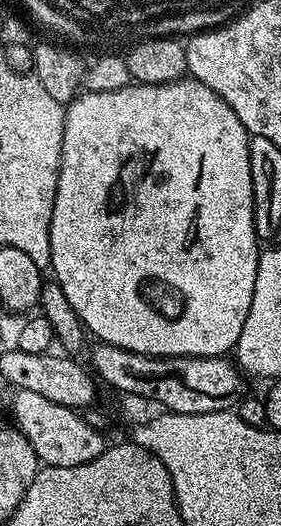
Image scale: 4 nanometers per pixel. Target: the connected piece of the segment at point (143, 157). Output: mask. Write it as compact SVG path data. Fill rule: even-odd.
M183 77L171 83L140 83L124 89L112 89L111 91L86 91L79 94L74 102L65 108L66 120L64 121L64 141L62 142L62 156L60 157L60 169L56 181L56 197L52 205L52 221L50 222L50 266L54 271L53 282L64 289L64 297L68 297L72 309L80 317L82 326L97 342L116 345L120 349L128 349L132 353L141 355L155 355L156 357L212 357L213 355L225 356L233 352L234 346L238 344L240 333L244 329L244 320L248 318L248 309L252 305L252 293L256 289L256 269L258 268L258 256L260 254L260 240L254 228L254 194L252 193L252 165L250 164L250 132L240 125L240 117L232 113L232 105L224 101L208 85L193 77Z

